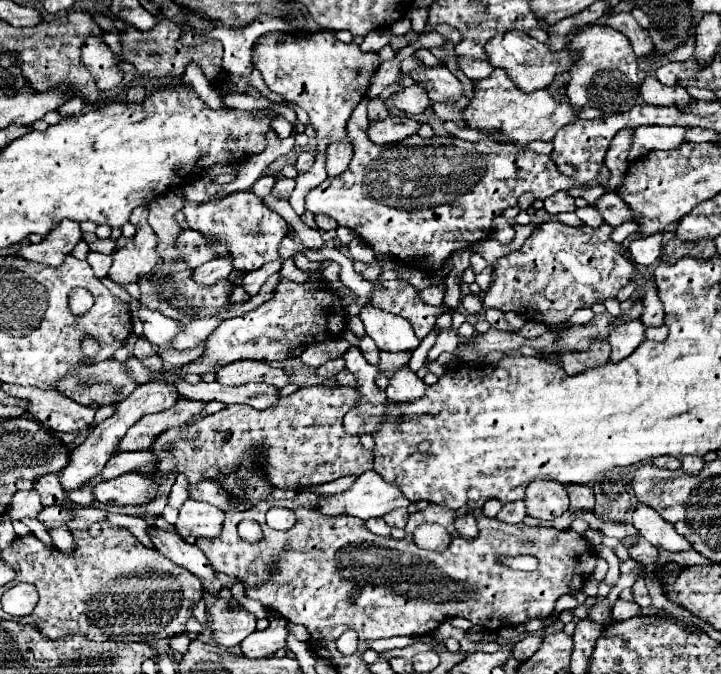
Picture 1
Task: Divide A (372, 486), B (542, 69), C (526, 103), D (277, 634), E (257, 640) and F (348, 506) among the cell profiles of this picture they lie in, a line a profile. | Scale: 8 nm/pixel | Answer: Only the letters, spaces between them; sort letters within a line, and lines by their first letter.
A F
B
C
D E

